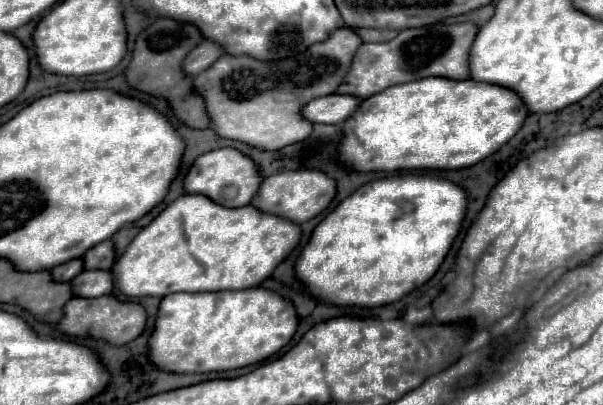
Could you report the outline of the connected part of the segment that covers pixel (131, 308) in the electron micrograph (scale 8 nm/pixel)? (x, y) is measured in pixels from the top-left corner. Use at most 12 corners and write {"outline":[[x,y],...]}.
{"outline":[[116,296],[72,298],[58,330],[126,344],[146,310]]}

